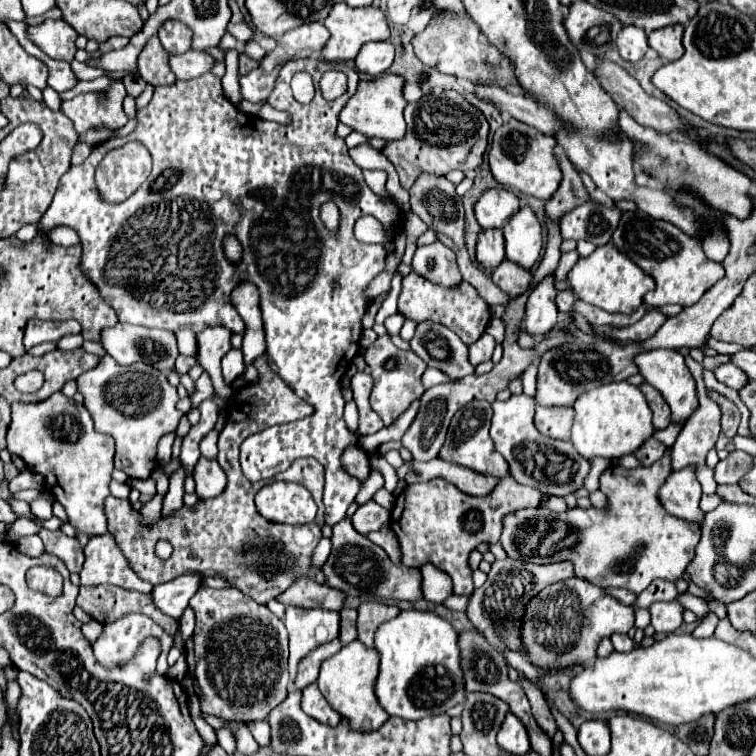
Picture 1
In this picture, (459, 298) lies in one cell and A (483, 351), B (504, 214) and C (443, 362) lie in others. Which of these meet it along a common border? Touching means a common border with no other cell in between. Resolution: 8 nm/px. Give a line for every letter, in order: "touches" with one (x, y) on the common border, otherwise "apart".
A: touches (477, 339)
B: apart
C: touches (447, 328)

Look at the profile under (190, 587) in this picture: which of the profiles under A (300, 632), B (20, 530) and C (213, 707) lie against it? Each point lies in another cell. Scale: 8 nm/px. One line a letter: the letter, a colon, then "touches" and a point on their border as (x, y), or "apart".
A: apart
B: apart
C: touches (193, 595)

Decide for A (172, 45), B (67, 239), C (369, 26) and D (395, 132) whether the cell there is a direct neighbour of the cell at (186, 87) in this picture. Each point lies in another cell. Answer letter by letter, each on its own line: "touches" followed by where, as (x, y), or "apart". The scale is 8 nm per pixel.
A: apart
B: touches (65, 226)
C: touches (330, 60)
D: touches (347, 101)

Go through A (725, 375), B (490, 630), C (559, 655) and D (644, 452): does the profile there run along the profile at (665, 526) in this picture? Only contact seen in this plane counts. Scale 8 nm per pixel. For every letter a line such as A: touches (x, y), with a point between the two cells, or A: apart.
A: apart
B: touches (563, 561)
C: touches (588, 582)
D: touches (655, 461)

